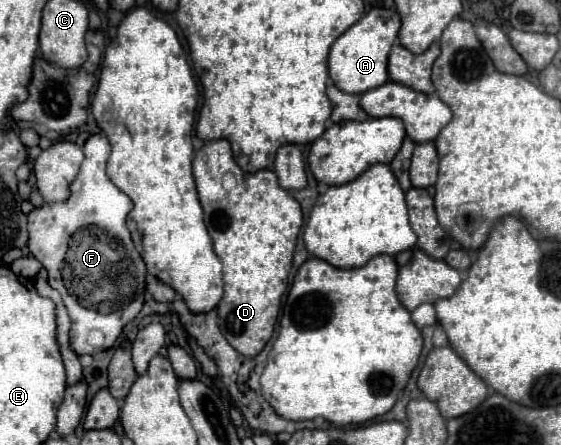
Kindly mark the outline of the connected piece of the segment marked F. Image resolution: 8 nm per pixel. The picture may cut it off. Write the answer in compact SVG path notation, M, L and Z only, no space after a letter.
M94 134L84 144L84 162L76 180L70 186L70 198L64 202L42 204L28 214L28 248L30 254L40 260L48 270L48 284L60 292L62 302L70 314L70 346L76 354L92 354L96 348L88 344L88 334L92 330L106 332L108 348L114 346L122 328L142 310L146 296L146 266L138 250L134 248L130 230L126 228L126 214L132 208L132 202L122 194L106 176L106 162L110 158L110 144L104 134Z

